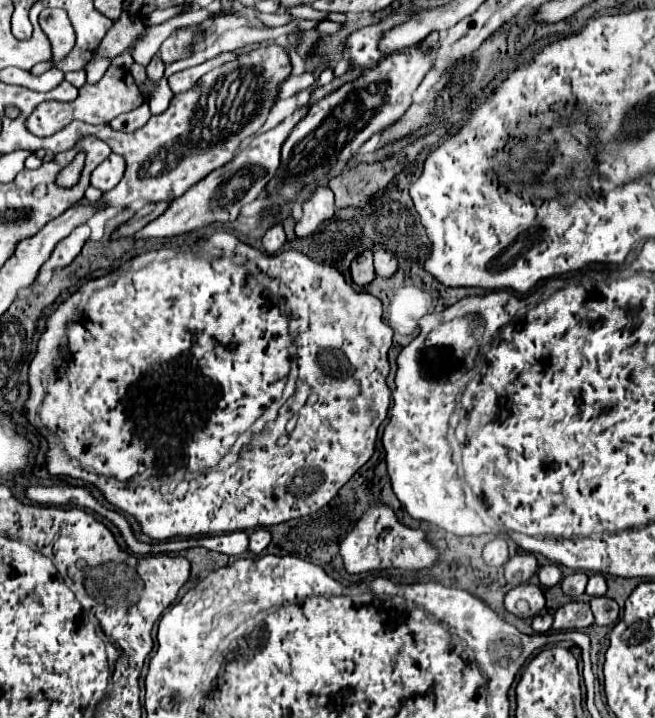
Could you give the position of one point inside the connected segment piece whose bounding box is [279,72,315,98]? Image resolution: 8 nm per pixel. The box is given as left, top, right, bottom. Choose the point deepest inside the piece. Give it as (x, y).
(293, 84)

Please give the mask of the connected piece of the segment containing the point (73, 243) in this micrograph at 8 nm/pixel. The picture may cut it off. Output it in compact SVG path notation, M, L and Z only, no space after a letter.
M87 224L77 226L77 230L73 230L73 234L65 236L61 242L57 242L51 258L43 264L43 268L55 270L55 268L65 268L67 264L71 264L73 258L81 252L81 248L83 248L85 240L89 238L89 234L91 234L91 230L89 230Z

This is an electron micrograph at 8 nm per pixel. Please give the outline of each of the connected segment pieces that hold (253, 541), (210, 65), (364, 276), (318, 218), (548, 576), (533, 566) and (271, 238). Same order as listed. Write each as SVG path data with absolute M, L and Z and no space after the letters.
M259 528L259 530L251 532L251 536L249 536L249 552L261 554L269 542L271 542L271 534L265 528Z
M225 52L225 54L221 54L221 56L217 56L217 58L211 58L211 60L203 62L203 64L199 64L199 66L181 70L181 72L177 72L177 74L173 74L173 76L169 78L169 86L171 86L171 90L173 90L175 94L187 92L187 90L191 90L191 88L195 86L195 82L197 82L205 72L209 72L209 70L213 70L213 68L225 64L225 62L231 62L233 58L237 58L235 52Z
M365 250L351 262L351 276L353 282L359 286L369 284L375 278L375 268L373 268L373 254L371 250Z
M317 186L315 192L303 202L303 216L297 220L295 234L299 238L305 238L313 234L321 222L329 220L333 216L333 192L329 186Z
M545 564L545 566L541 566L541 568L539 568L537 576L539 576L539 580L541 580L541 584L543 584L543 586L551 588L551 586L555 586L557 582L561 582L563 572L561 572L561 570L559 570L559 566L555 566L555 564Z
M517 554L505 564L505 578L511 586L525 584L537 572L537 558L533 554Z
M275 224L273 228L269 228L269 230L265 232L265 236L261 238L261 242L263 242L263 248L265 248L269 254L277 252L277 250L285 244L285 232L283 232L283 226L281 226L281 224Z

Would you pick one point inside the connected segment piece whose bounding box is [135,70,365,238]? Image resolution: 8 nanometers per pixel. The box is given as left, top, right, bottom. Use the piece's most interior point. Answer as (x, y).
(218, 198)

